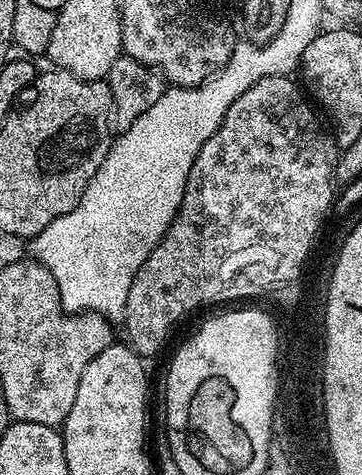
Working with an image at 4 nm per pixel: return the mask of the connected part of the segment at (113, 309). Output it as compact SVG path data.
M247 39L236 44L226 67L222 67L220 72L211 77L209 81L203 81L201 85L195 85L190 89L165 88L161 92L158 103L154 103L154 107L148 108L147 111L142 111L138 115L138 119L134 119L134 123L130 123L127 131L119 134L113 140L106 159L102 159L102 167L98 167L94 179L90 179L78 207L74 207L74 211L70 211L58 219L54 219L54 223L50 223L50 227L46 227L46 231L42 231L37 237L31 238L31 256L40 264L45 265L50 271L50 275L54 275L60 292L60 305L65 313L99 313L101 317L109 319L119 318L123 314L126 307L126 295L130 295L130 283L134 283L134 275L138 275L138 267L142 267L142 263L146 263L150 251L154 251L154 247L158 247L158 243L166 235L166 231L182 203L182 195L186 191L186 179L190 175L190 167L194 167L194 159L198 159L198 151L202 151L206 139L210 139L210 135L214 135L214 131L218 131L222 119L226 119L226 111L230 111L230 103L234 103L234 99L238 99L238 95L242 95L242 91L250 91L250 87L254 87L254 83L258 83L258 79L262 79L260 73L265 73L267 77L284 76L280 72L280 69L284 69L284 57L280 57L280 53L248 53L250 44L251 41Z

